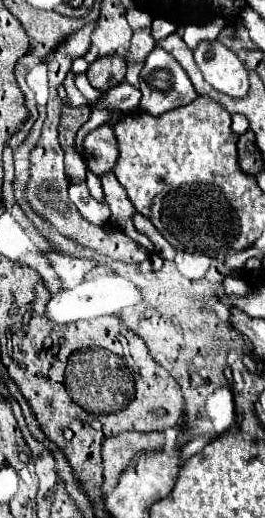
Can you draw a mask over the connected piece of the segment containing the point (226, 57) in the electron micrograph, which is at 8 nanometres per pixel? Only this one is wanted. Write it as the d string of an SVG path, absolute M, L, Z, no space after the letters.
M216 41L200 43L194 57L206 83L216 91L234 99L242 99L248 93L248 71L230 49Z

